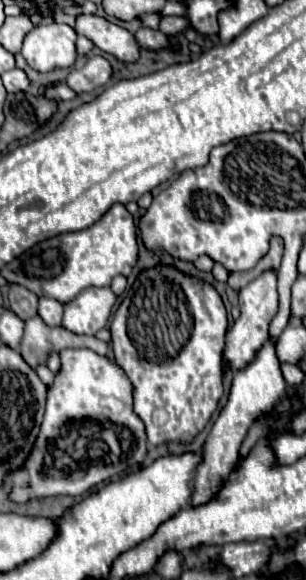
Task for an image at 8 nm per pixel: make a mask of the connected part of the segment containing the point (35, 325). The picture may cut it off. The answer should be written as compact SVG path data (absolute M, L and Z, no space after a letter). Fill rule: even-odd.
M34 315L32 319L26 321L20 353L30 367L46 363L50 351L62 351L66 347L88 347L100 355L106 355L108 351L108 345L104 341L92 335L74 335L62 325L50 327L40 319L40 315Z

